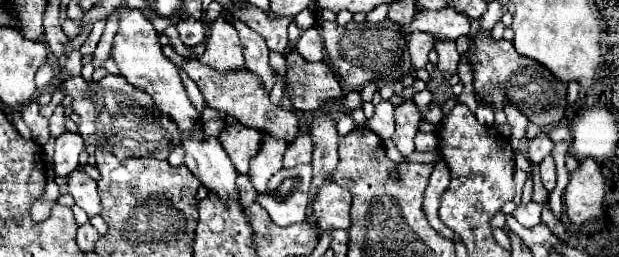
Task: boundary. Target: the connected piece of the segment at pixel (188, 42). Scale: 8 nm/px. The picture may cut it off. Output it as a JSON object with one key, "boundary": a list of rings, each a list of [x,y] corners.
{"boundary":[[[186,16],[176,24],[176,28],[178,28],[180,40],[186,48],[194,48],[194,46],[204,44],[204,24],[202,24],[202,20]]]}

